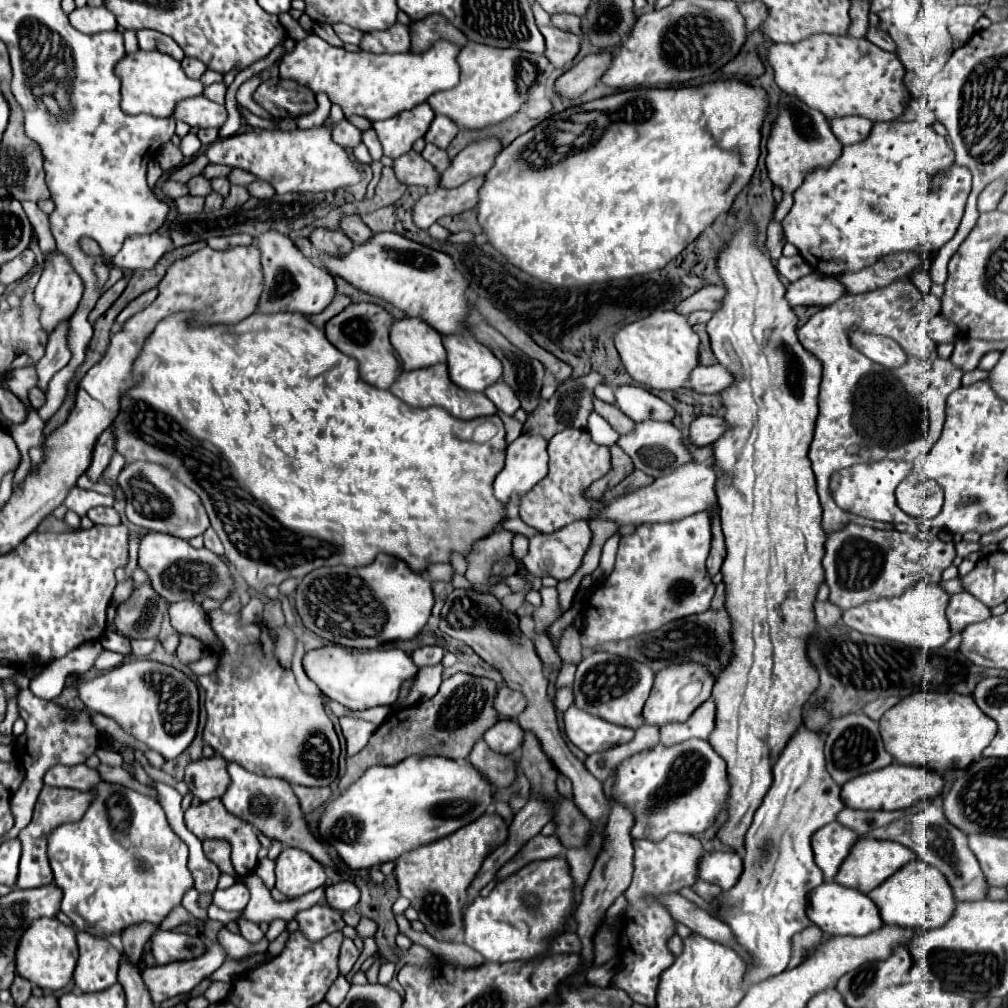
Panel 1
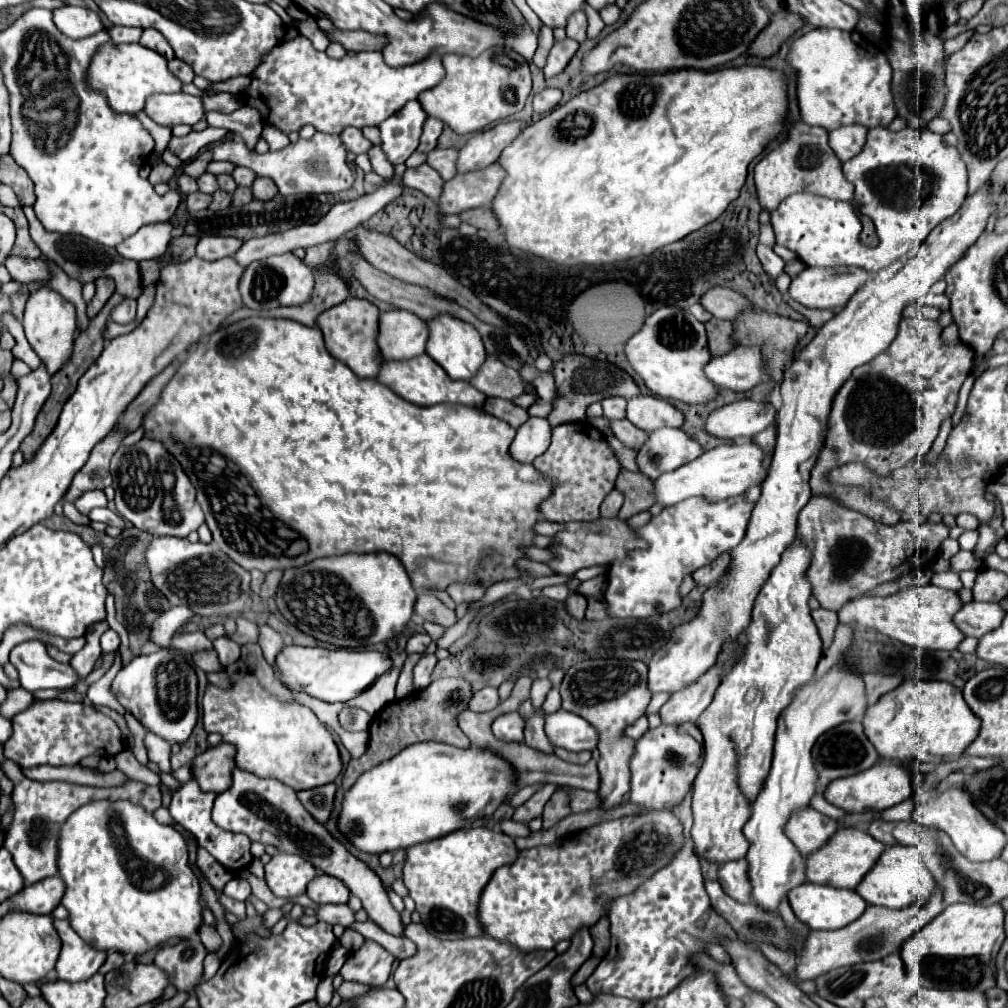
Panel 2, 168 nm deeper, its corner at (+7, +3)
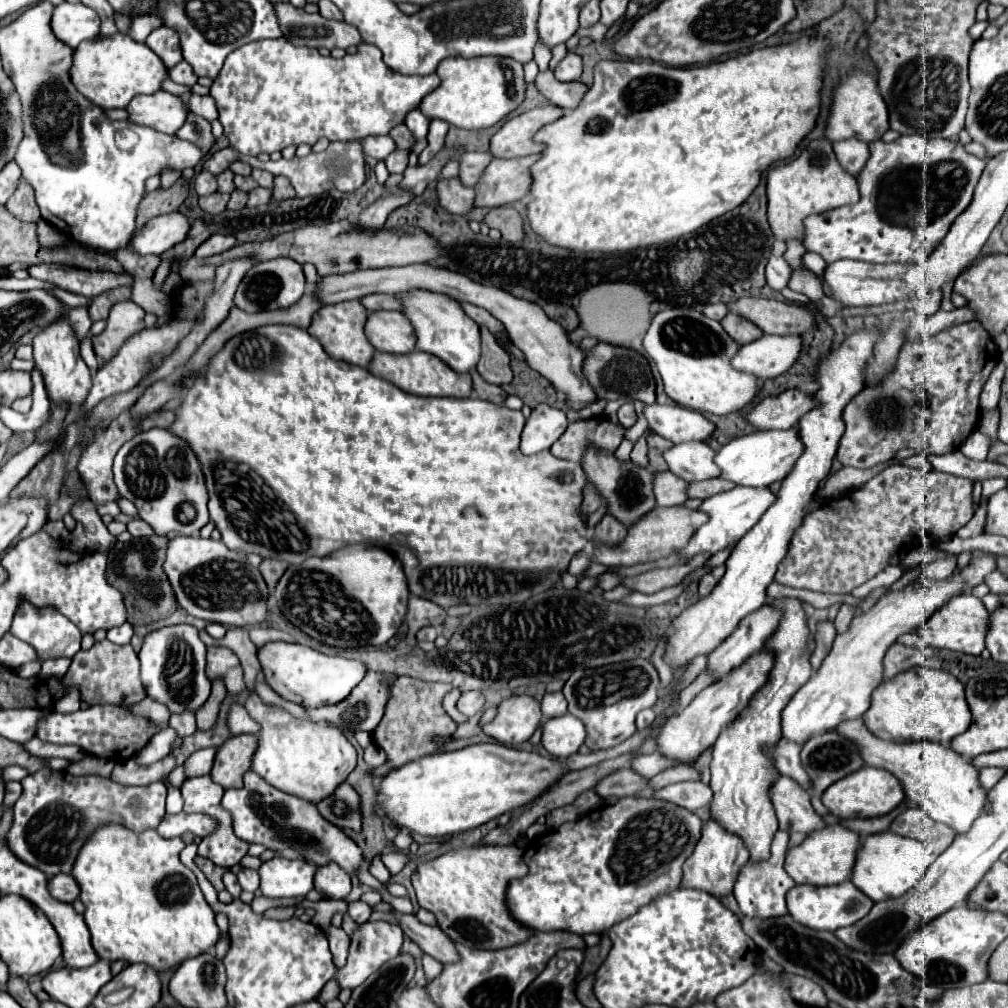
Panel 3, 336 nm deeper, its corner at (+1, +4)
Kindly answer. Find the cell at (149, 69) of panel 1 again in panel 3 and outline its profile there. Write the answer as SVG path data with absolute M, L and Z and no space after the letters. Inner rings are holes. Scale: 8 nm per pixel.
M120 32L82 42L82 46L74 50L74 62L70 66L72 84L82 96L102 110L126 108L134 96L154 94L160 90L160 84L166 76L168 70L162 66L162 60L146 44L136 42Z

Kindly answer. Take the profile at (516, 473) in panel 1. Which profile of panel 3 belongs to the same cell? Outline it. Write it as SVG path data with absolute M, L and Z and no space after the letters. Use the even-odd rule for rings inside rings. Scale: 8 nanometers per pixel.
M548 404L536 406L524 426L520 450L524 454L536 454L540 450L548 450L562 436L566 426L568 418L562 410L552 408Z

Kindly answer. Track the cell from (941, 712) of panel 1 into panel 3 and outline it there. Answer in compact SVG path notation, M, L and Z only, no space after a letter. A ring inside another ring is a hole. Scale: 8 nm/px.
M914 666L878 684L878 690L872 692L872 702L864 714L864 722L866 728L882 740L930 740L948 746L954 736L966 732L966 726L970 726L964 684L948 672Z

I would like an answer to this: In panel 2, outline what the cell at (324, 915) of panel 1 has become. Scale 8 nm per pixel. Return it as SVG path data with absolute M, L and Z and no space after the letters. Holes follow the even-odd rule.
M322 905L316 909L316 919L318 921L324 921L324 923L330 923L330 925L352 925L354 923L354 913L350 911L348 905Z

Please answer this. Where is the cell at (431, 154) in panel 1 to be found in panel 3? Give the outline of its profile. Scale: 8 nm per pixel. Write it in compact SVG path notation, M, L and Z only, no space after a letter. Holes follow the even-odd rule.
M464 152L460 160L460 182L470 188L476 186L492 158L494 156L490 156L488 152Z

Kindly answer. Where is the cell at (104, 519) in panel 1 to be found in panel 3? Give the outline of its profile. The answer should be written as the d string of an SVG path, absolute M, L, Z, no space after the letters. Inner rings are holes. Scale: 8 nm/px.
M134 518L134 520L128 522L128 532L130 532L132 536L152 536L152 534L154 534L154 528L152 528L150 524L146 524L144 520Z

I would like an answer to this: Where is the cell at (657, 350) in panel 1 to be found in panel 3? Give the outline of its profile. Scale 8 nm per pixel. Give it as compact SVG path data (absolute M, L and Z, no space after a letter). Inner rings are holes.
M672 308L658 312L644 338L644 348L658 366L666 394L684 408L726 416L748 406L762 388L754 374L732 368L730 360L740 350L740 344L724 332L720 322L706 318L698 310Z

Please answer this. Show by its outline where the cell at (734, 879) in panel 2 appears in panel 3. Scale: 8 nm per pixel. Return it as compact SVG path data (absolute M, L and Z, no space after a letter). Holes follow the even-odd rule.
M778 830L776 832L776 844L772 846L772 856L766 862L762 862L762 864L748 862L742 868L742 872L740 872L738 880L736 880L736 886L734 886L734 896L736 896L740 912L744 916L748 916L748 918L778 918L778 916L788 914L784 896L794 886L794 880L782 868L784 866L784 852L786 852L786 846L788 846L788 838L790 838L788 832Z

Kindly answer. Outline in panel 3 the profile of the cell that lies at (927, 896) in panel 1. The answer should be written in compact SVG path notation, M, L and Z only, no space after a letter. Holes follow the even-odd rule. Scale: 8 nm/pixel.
M890 830L868 834L862 838L858 848L858 858L852 866L850 882L862 890L866 896L870 896L874 902L898 898L906 890L912 890L926 874L930 864L934 862L934 854L926 850L926 846L914 838L906 838L900 834L894 834Z

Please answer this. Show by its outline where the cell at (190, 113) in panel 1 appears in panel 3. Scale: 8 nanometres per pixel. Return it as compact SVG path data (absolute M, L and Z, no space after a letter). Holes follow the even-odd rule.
M158 90L148 96L134 96L126 106L128 120L138 126L150 126L164 134L176 134L186 122L186 104L180 96Z

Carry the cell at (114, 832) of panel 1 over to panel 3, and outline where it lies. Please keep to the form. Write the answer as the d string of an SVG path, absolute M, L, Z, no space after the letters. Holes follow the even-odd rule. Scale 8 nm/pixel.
M102 826L96 830L86 846L80 850L72 876L80 884L80 900L86 906L84 918L92 934L92 946L98 958L116 962L124 960L128 964L144 962L156 972L178 968L184 960L200 956L214 948L220 938L220 930L214 922L214 912L202 896L196 876L186 868L178 854L186 844L180 838L160 838L156 830L146 830L134 834L124 830L124 826Z

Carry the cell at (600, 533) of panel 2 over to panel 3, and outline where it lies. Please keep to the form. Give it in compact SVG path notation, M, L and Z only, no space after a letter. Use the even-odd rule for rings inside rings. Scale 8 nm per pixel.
M684 506L654 508L652 512L646 514L646 518L642 518L628 530L628 536L620 546L594 548L594 562L606 564L606 566L634 566L638 562L650 562L650 560L670 556L682 550L686 542L690 542L690 538L694 536L698 526L702 526L702 522L708 522L708 514L702 510L690 510Z

